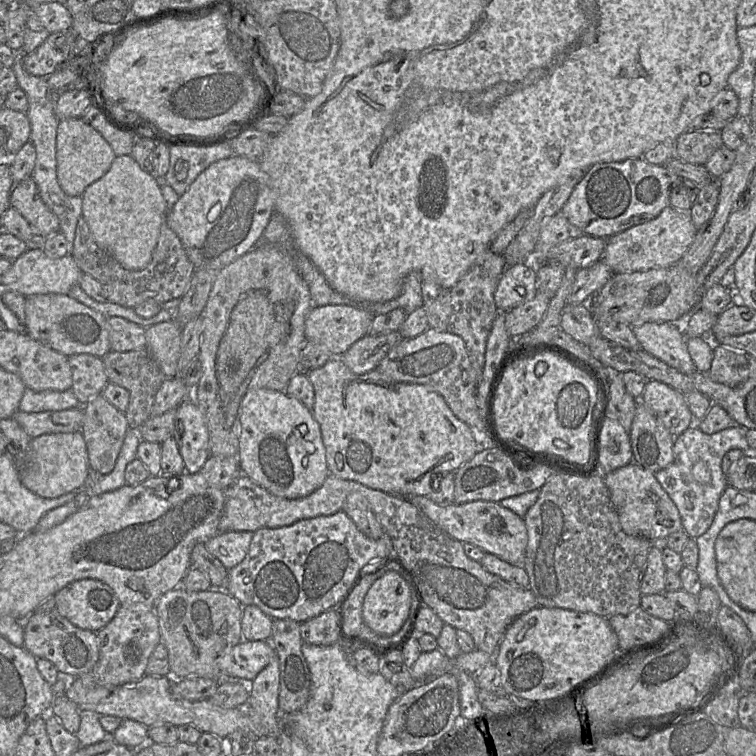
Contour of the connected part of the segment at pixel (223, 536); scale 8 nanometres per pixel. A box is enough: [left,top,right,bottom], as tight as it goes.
[205,531,253,570]

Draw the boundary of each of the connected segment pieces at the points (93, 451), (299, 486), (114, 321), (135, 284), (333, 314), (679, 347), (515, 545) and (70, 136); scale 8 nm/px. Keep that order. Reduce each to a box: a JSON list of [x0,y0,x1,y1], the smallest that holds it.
[[81,394,129,475],[238,388,331,499],[108,317,147,352],[72,216,195,308],[305,305,374,357],[632,322,698,373],[405,496,528,567],[56,118,115,196]]

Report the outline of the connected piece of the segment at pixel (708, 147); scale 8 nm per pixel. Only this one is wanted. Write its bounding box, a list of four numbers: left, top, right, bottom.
[674,130,723,165]

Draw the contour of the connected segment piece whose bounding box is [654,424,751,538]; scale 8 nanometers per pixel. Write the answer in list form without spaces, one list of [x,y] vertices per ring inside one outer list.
[[[696,424],[674,437],[674,461],[667,468],[654,473],[655,478],[674,502],[681,516],[683,530],[691,538],[704,534],[710,527],[718,508],[719,499],[727,487],[721,469],[723,456],[732,449],[744,453],[751,449],[746,439],[747,429],[732,425],[714,434],[705,434]]]

